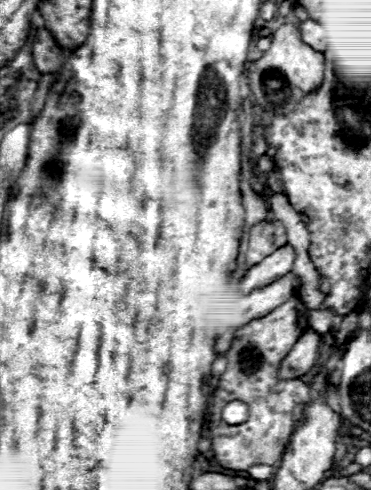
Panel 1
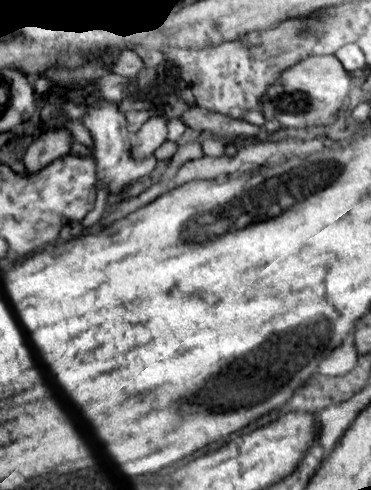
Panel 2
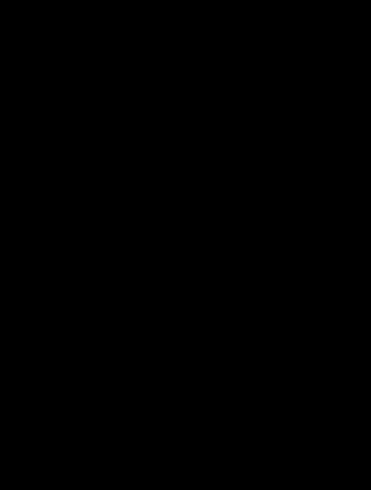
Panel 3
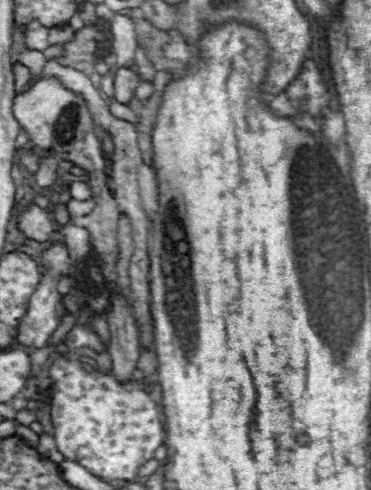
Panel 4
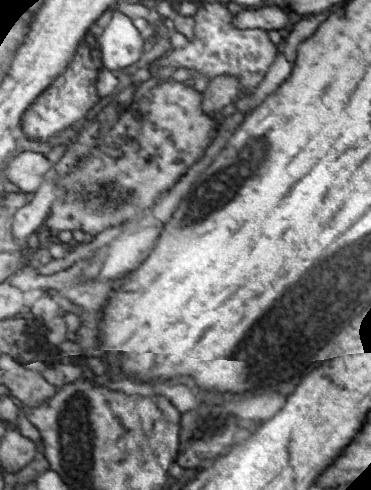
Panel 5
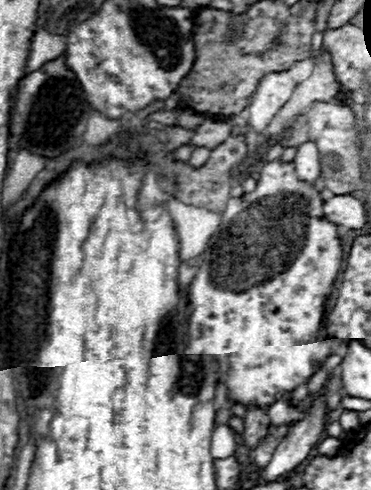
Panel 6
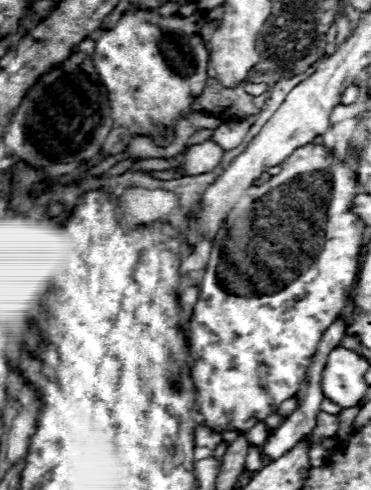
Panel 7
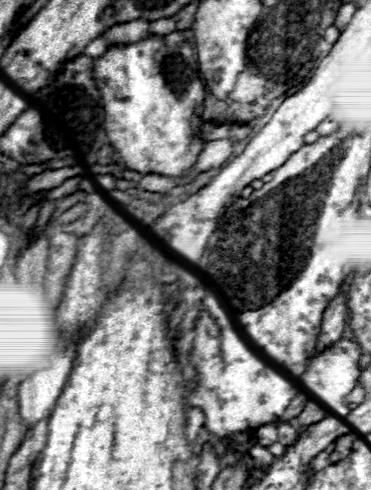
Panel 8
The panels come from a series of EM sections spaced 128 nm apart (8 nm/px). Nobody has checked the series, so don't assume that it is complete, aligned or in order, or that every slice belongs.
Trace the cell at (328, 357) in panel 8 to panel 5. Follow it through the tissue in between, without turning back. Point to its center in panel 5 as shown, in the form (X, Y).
(122, 44)

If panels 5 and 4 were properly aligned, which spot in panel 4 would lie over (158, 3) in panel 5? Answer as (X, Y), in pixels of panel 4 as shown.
(23, 427)

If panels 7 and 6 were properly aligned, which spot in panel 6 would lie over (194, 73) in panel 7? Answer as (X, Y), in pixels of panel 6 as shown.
(181, 74)

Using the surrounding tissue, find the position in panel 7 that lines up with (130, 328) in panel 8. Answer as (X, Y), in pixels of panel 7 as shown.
(119, 338)

